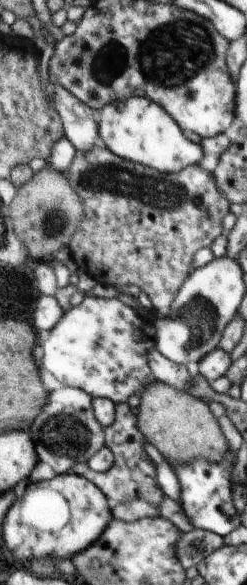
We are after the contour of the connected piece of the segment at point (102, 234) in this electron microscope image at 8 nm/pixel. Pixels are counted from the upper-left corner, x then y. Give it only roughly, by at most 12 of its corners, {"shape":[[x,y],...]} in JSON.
{"shape":[[76,151],[69,245],[157,315],[221,237],[212,173]]}

